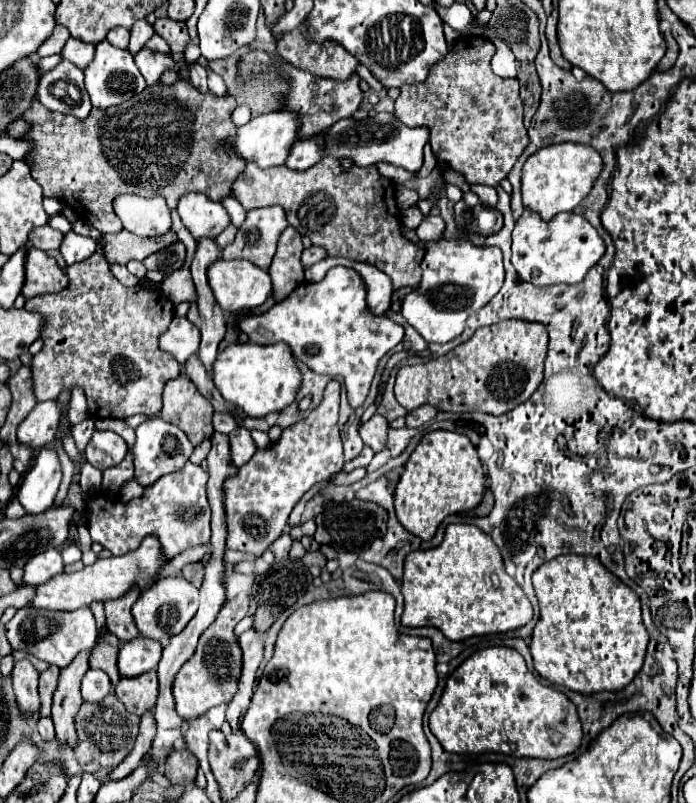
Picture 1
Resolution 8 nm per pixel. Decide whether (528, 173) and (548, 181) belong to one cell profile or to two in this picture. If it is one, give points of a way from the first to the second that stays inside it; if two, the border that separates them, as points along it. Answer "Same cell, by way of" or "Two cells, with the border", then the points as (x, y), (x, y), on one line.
Same cell, by way of (543, 170)

